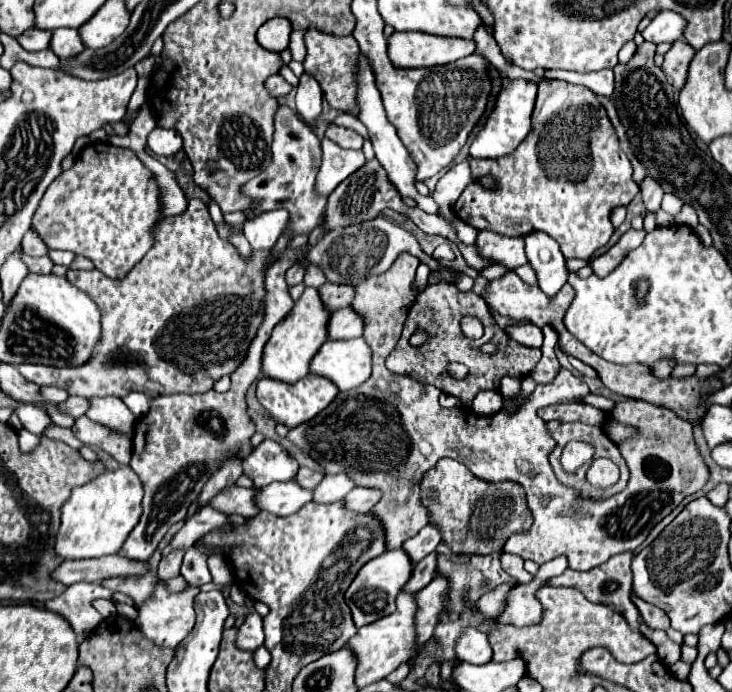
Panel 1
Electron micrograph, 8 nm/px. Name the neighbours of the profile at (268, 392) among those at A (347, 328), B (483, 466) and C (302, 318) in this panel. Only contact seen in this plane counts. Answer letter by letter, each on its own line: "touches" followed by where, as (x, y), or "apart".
A: apart
B: touches (316, 414)
C: touches (282, 380)

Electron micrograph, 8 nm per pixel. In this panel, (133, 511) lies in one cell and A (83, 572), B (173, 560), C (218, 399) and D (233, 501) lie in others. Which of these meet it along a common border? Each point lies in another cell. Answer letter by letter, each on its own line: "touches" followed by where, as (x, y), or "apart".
A: touches (89, 558)
B: apart
C: touches (141, 504)
D: apart

